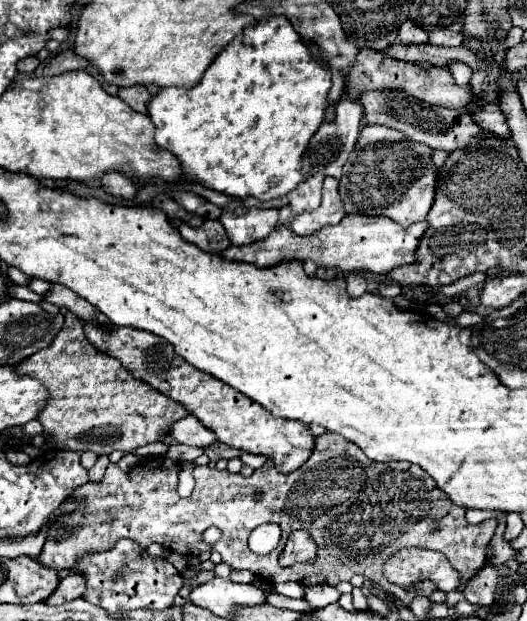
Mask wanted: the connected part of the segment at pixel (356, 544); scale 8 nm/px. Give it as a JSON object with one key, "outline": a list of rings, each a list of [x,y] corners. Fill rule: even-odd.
{"outline":[[[323,433],[315,437],[315,449],[309,461],[289,475],[281,475],[271,459],[267,459],[263,467],[255,469],[251,477],[243,477],[239,473],[231,475],[229,471],[219,471],[211,467],[195,467],[193,469],[195,489],[191,497],[185,499],[177,495],[177,477],[179,477],[179,463],[169,457],[157,457],[139,463],[131,471],[123,471],[117,463],[111,463],[103,477],[103,483],[87,483],[83,487],[77,487],[71,493],[71,497],[67,497],[67,501],[77,499],[79,509],[67,515],[59,515],[57,521],[49,525],[47,541],[43,545],[39,561],[51,569],[71,569],[77,565],[81,557],[95,551],[107,551],[115,545],[115,541],[127,537],[137,541],[143,549],[151,543],[159,543],[165,549],[177,551],[181,555],[219,551],[223,563],[227,563],[231,569],[249,569],[251,573],[255,573],[257,577],[269,583],[297,581],[301,585],[313,585],[313,583],[335,585],[341,581],[351,581],[353,575],[363,575],[373,583],[379,583],[387,591],[387,581],[383,577],[381,565],[391,553],[399,551],[401,547],[423,547],[423,549],[439,551],[449,559],[451,567],[459,571],[461,581],[469,581],[473,573],[485,565],[485,547],[497,529],[497,519],[487,519],[479,525],[469,525],[465,521],[465,509],[449,501],[449,497],[443,495],[443,491],[421,467],[403,461],[401,463],[371,461],[355,443],[349,443],[345,437],[339,437],[335,433]],[[255,489],[263,491],[261,501],[253,501]],[[269,521],[277,523],[283,535],[279,547],[269,555],[261,557],[249,551],[247,537],[253,531],[253,527],[259,527],[261,523],[269,523]],[[211,525],[219,527],[223,535],[215,545],[205,545],[201,533]],[[295,529],[305,529],[317,541],[317,559],[307,563],[295,563],[291,567],[281,567],[277,563],[277,557],[283,551],[289,533]]]}

